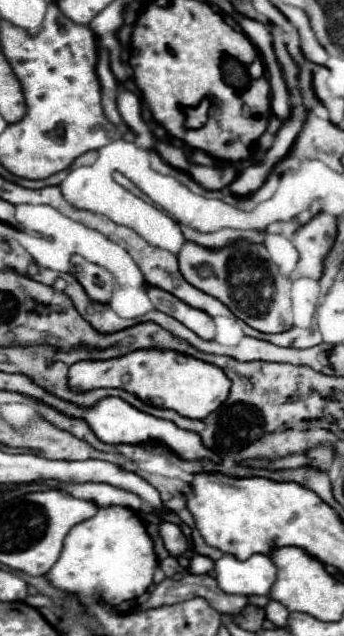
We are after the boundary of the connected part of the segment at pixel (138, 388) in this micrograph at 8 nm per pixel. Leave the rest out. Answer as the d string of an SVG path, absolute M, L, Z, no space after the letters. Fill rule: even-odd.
M139 349L119 359L73 363L69 367L69 385L75 391L89 391L97 387L125 389L155 407L175 409L177 413L191 419L205 419L211 411L215 411L227 401L231 379L227 379L223 369L199 361L191 355L183 355L177 351Z

